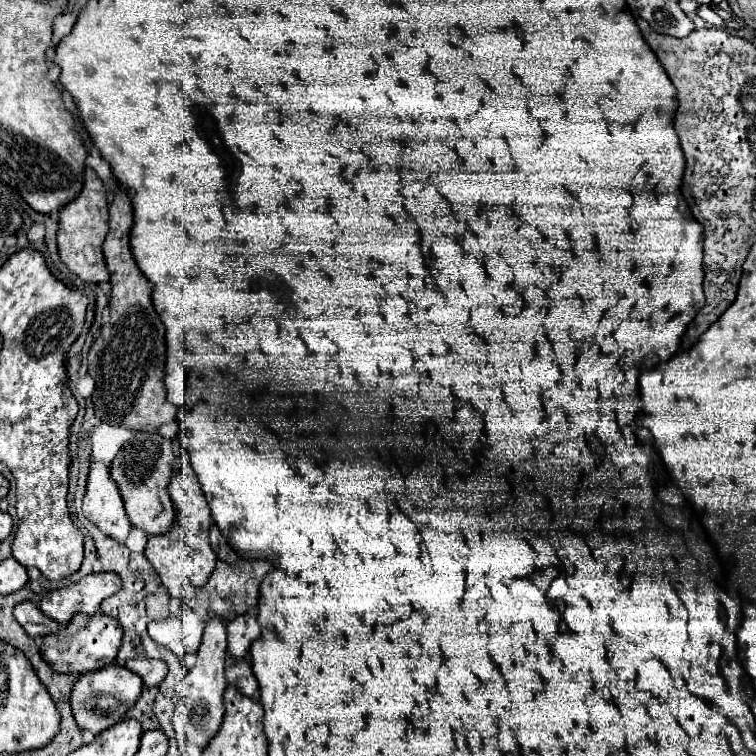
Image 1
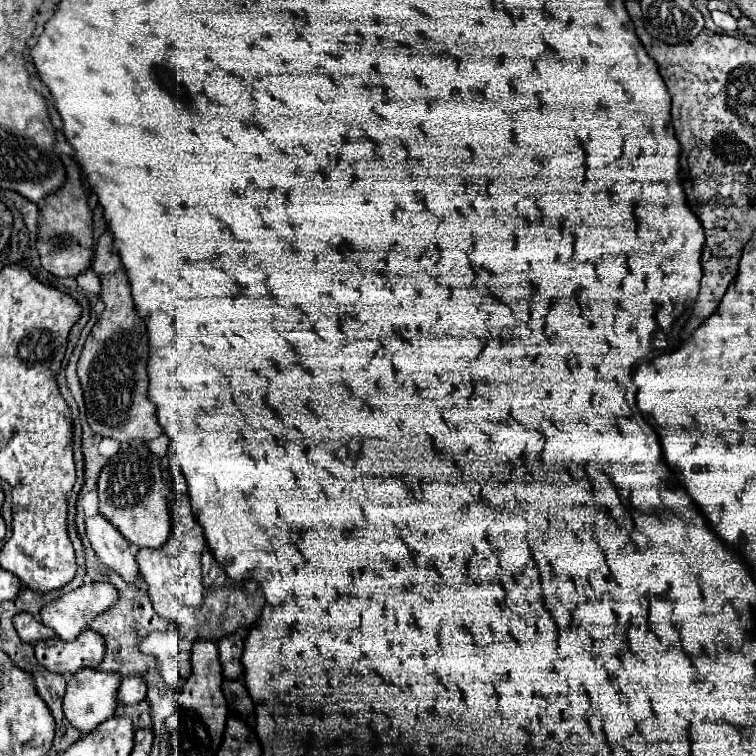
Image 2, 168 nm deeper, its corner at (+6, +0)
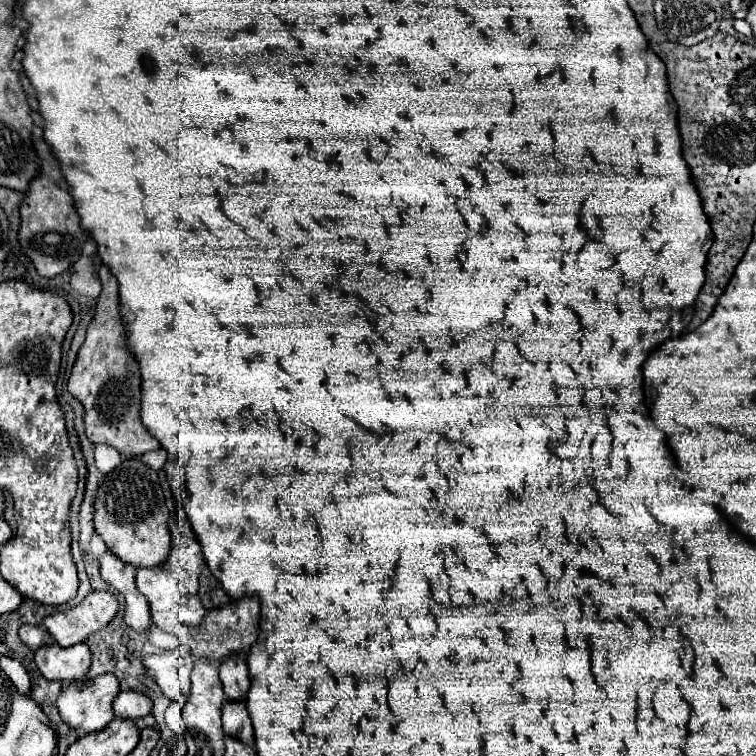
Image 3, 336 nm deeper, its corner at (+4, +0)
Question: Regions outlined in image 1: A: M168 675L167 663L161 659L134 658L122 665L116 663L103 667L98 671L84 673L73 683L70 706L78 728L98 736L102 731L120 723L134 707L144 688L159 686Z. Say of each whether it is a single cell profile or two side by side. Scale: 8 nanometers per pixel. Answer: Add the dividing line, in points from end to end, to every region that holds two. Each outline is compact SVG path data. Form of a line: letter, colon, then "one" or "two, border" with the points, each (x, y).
A: two, border (123, 665), (136, 673), (142, 679), (145, 687)

